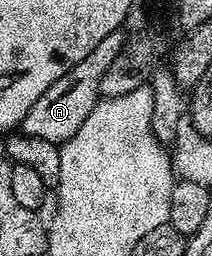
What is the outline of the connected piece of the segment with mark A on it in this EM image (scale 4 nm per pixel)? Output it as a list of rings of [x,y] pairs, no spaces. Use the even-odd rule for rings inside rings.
[[[123,29],[110,32],[110,36],[106,36],[92,49],[90,56],[86,56],[79,64],[74,64],[74,68],[70,68],[70,72],[66,72],[66,76],[62,76],[57,82],[50,84],[50,88],[46,88],[46,92],[42,92],[42,96],[38,96],[38,100],[34,100],[34,108],[30,108],[30,112],[26,112],[22,123],[23,133],[34,136],[38,140],[50,140],[57,144],[70,140],[70,136],[74,136],[74,132],[78,132],[78,128],[82,128],[86,116],[90,116],[90,112],[100,101],[102,76],[110,68],[110,64],[114,64],[114,56],[118,56],[118,52],[122,52],[125,37]]]

